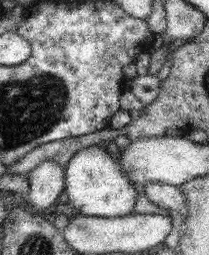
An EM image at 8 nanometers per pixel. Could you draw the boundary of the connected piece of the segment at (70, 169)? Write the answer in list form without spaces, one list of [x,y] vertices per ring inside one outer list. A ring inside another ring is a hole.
[[[99,144],[90,147],[80,147],[74,153],[65,169],[65,193],[70,205],[78,211],[79,215],[90,217],[124,217],[132,214],[136,205],[136,191],[120,175],[116,161],[110,159],[108,152],[102,151]]]

